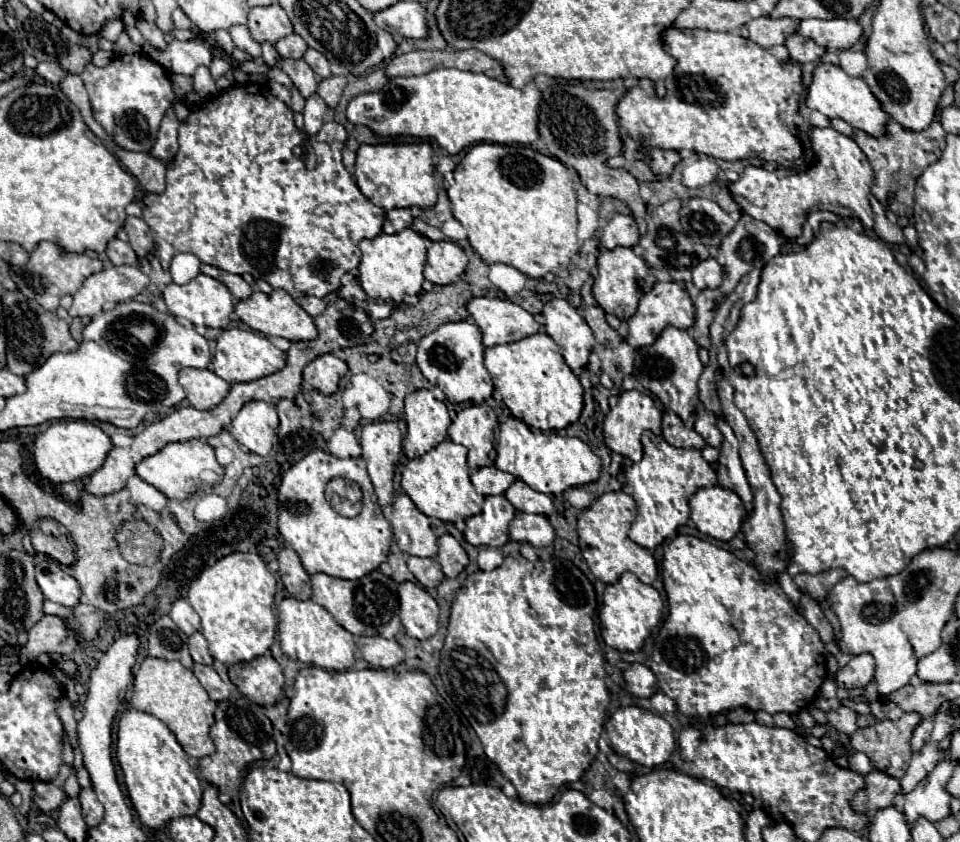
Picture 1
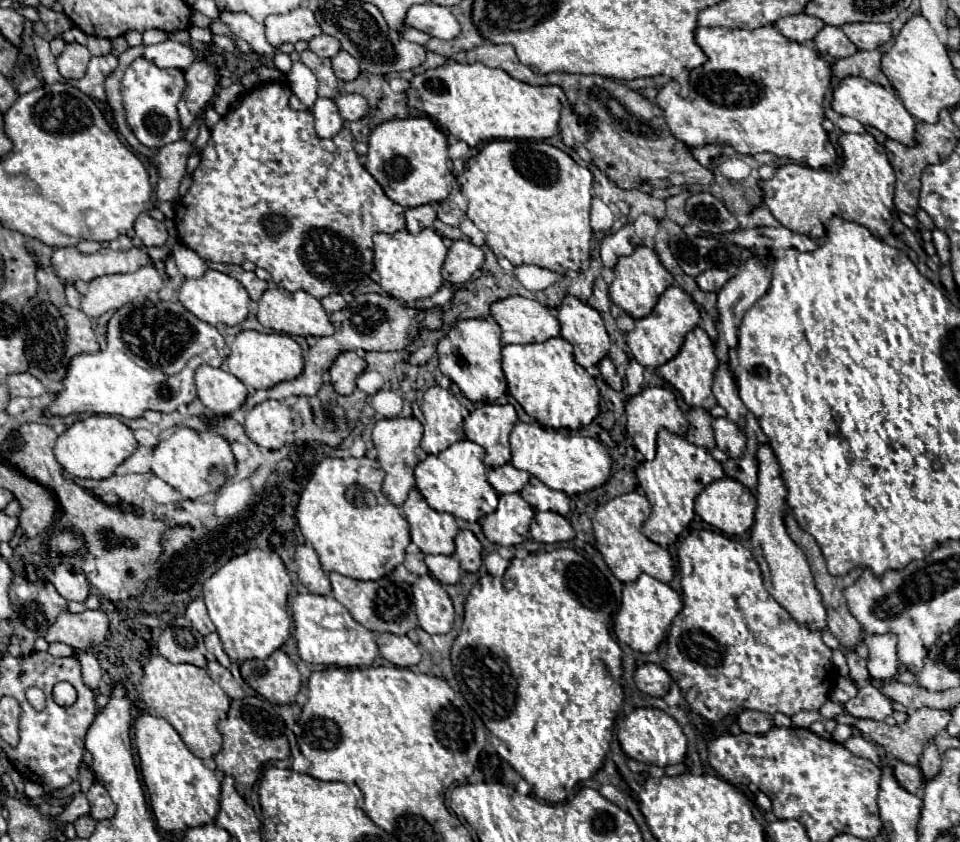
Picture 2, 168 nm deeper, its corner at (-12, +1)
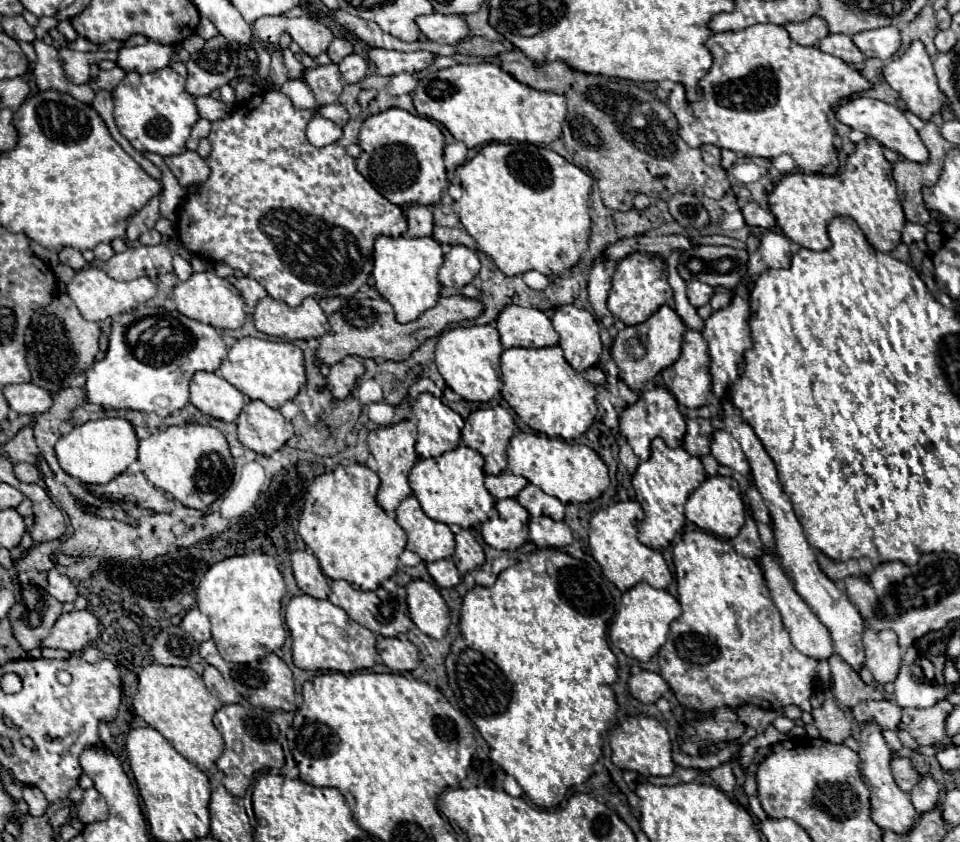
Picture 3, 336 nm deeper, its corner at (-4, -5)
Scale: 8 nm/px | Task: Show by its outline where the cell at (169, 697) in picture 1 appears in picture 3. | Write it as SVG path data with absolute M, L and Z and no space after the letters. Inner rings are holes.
M150 663L138 673L138 689L134 695L136 713L202 771L210 769L224 751L224 739L212 723L212 717L220 707L222 703L206 689L202 677L190 667L164 667Z

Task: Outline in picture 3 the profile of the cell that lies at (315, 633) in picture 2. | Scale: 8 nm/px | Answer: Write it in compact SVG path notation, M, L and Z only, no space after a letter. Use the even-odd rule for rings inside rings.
M296 595L286 605L286 625L292 637L294 665L304 671L332 669L340 673L352 673L368 669L376 663L376 635L356 621L352 621L344 609L330 601L320 601L308 595Z

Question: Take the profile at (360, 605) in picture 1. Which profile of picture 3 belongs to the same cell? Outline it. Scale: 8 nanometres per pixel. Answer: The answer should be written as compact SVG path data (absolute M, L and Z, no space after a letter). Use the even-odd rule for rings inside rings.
M332 581L330 583L330 601L338 607L342 607L350 619L354 619L356 623L364 625L366 629L370 629L372 633L376 635L382 635L382 637L400 637L404 633L408 633L412 629L412 621L408 617L408 605L406 605L406 599L400 597L398 593L390 595L386 589L376 589L376 591L358 591L358 589L352 589L346 581Z

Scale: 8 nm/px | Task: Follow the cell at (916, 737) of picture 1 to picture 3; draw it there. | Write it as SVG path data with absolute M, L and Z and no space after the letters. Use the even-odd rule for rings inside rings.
M922 775L918 785L912 789L910 799L912 799L914 809L920 815L920 813L926 813L928 809L932 809L932 805L936 805L936 801L940 799L940 789L930 775Z

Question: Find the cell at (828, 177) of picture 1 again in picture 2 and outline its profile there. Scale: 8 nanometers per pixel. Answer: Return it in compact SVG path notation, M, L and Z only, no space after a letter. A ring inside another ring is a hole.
M844 133L840 139L844 163L836 171L812 169L806 165L788 163L776 169L770 181L762 183L764 205L790 231L822 239L830 217L838 215L846 221L868 227L874 237L886 239L894 225L894 183L896 175L886 157L884 145L876 143L870 133Z

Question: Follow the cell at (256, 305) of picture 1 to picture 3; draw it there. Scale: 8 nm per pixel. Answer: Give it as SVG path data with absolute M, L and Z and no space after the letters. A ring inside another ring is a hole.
M264 297L256 305L252 321L258 331L286 341L318 339L330 329L324 311L312 297L306 297L298 307Z

